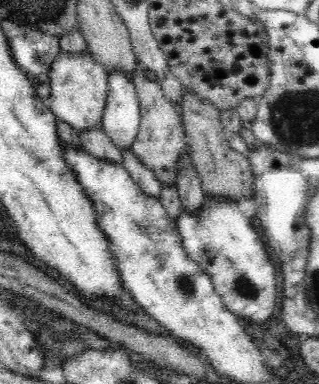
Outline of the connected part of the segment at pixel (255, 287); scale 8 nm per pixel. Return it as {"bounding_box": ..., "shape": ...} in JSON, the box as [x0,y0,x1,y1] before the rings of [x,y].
{"bounding_box":[177,200,275,324],"shape":[[[207,200],[199,210],[183,210],[177,218],[177,230],[183,238],[187,258],[195,260],[213,280],[215,292],[223,298],[229,312],[245,324],[265,322],[275,308],[275,266],[267,254],[267,244],[257,224],[251,224],[233,200]]]}

